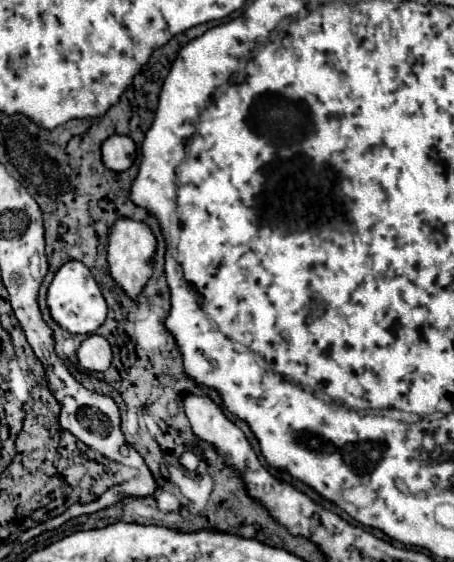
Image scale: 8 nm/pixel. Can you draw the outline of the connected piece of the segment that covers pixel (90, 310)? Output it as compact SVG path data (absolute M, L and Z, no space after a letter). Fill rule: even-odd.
M71 260L59 268L47 292L47 304L53 320L71 334L93 334L107 316L107 302L101 294L99 284L95 282L91 270L77 260Z

